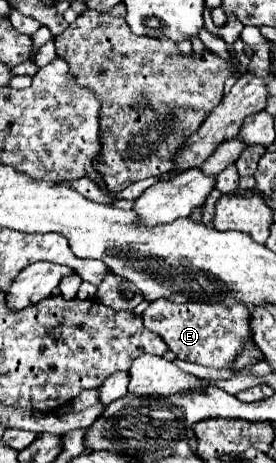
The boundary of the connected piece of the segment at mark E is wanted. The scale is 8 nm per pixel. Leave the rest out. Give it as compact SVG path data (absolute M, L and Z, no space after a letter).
M157 299L155 303L149 303L149 307L145 309L143 323L149 331L155 331L179 359L215 369L231 367L235 363L235 357L243 353L243 345L247 341L253 341L249 325L251 313L245 305L235 307L207 303L177 305L167 299Z

